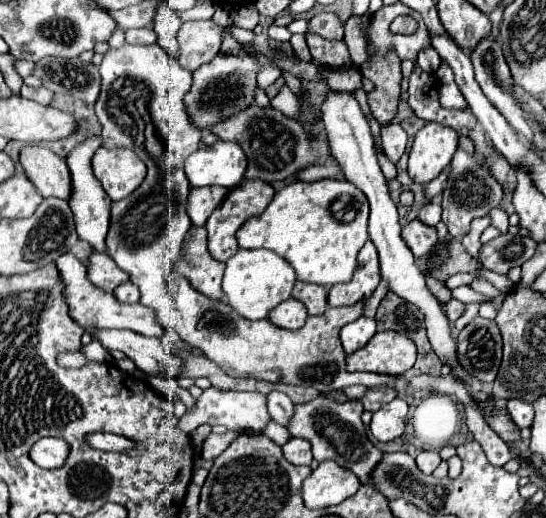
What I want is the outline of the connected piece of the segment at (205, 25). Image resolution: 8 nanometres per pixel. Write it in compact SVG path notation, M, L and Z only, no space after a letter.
M193 20L185 22L177 34L181 66L195 70L201 64L207 64L221 48L221 32L213 20Z

